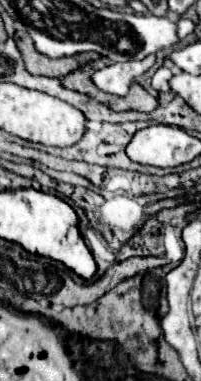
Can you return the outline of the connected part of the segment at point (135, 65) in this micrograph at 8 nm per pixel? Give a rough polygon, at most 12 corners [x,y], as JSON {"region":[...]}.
{"region":[[155,58],[119,62],[97,70],[99,90],[125,96],[135,76],[147,72]]}

